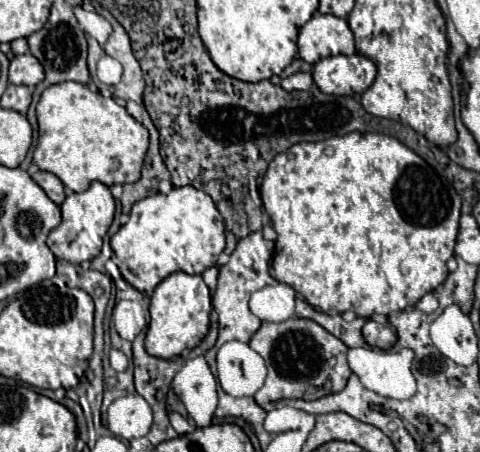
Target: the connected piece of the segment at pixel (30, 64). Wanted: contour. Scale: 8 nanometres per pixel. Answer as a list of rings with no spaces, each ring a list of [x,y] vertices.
[[[30,52],[22,56],[14,56],[14,60],[10,62],[10,82],[12,84],[36,86],[42,80],[44,80],[44,68]]]

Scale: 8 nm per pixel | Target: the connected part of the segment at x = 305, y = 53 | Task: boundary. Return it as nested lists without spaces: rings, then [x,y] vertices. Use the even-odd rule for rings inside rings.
[[[316,12],[300,28],[298,56],[310,64],[316,64],[326,56],[336,56],[336,54],[352,56],[354,52],[356,52],[354,36],[344,18]]]

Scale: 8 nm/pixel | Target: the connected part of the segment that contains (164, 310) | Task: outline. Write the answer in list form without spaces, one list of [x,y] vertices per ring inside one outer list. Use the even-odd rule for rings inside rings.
[[[184,272],[170,274],[156,286],[150,302],[150,324],[146,332],[146,350],[156,358],[180,356],[184,348],[194,348],[208,332],[210,324],[210,290],[202,276],[190,276]]]

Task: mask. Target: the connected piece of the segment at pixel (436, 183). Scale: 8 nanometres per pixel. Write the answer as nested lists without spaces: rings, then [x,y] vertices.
[[[352,132],[346,136],[334,136],[322,142],[300,142],[294,144],[288,152],[278,154],[260,184],[260,198],[264,202],[264,208],[272,220],[272,228],[276,230],[276,250],[270,264],[270,274],[278,282],[288,282],[298,294],[306,298],[306,302],[314,308],[320,308],[326,314],[342,314],[346,310],[356,312],[358,316],[370,318],[374,314],[392,314],[406,310],[414,306],[426,292],[432,292],[438,288],[446,276],[448,268],[446,262],[454,256],[454,244],[458,236],[458,220],[460,220],[460,200],[452,200],[444,182],[436,174],[436,170],[422,160],[416,152],[412,152],[408,146],[398,142],[392,136],[376,134],[376,132]]]

